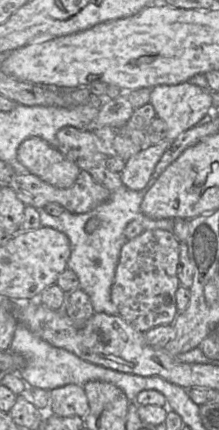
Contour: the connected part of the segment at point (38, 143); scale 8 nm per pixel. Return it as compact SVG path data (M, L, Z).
M36 136L20 144L17 159L31 174L62 189L71 187L81 171L55 147Z

